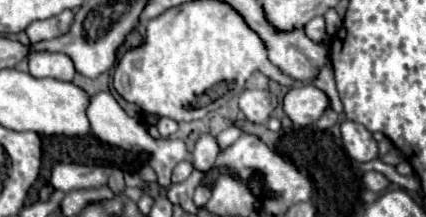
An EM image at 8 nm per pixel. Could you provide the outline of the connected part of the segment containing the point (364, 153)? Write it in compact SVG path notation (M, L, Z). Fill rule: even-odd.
M345 119L341 123L341 139L343 139L345 151L355 161L363 163L363 161L371 161L377 157L377 141L361 123Z

